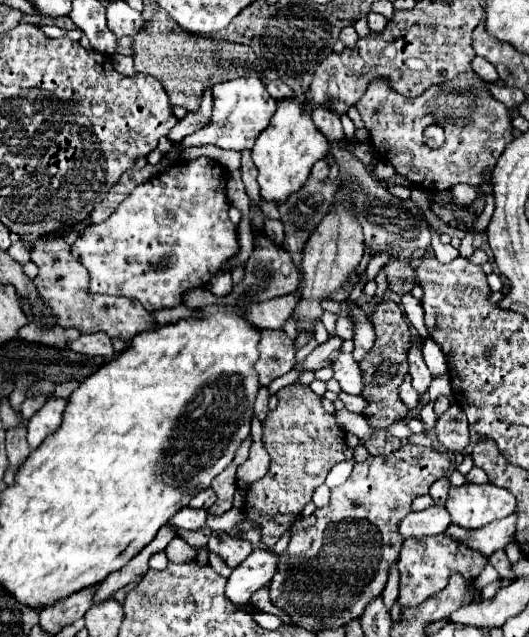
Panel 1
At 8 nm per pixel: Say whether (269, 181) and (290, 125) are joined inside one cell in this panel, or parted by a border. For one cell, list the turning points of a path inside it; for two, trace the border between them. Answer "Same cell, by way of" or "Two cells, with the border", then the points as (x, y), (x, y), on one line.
Same cell, by way of (276, 147)

